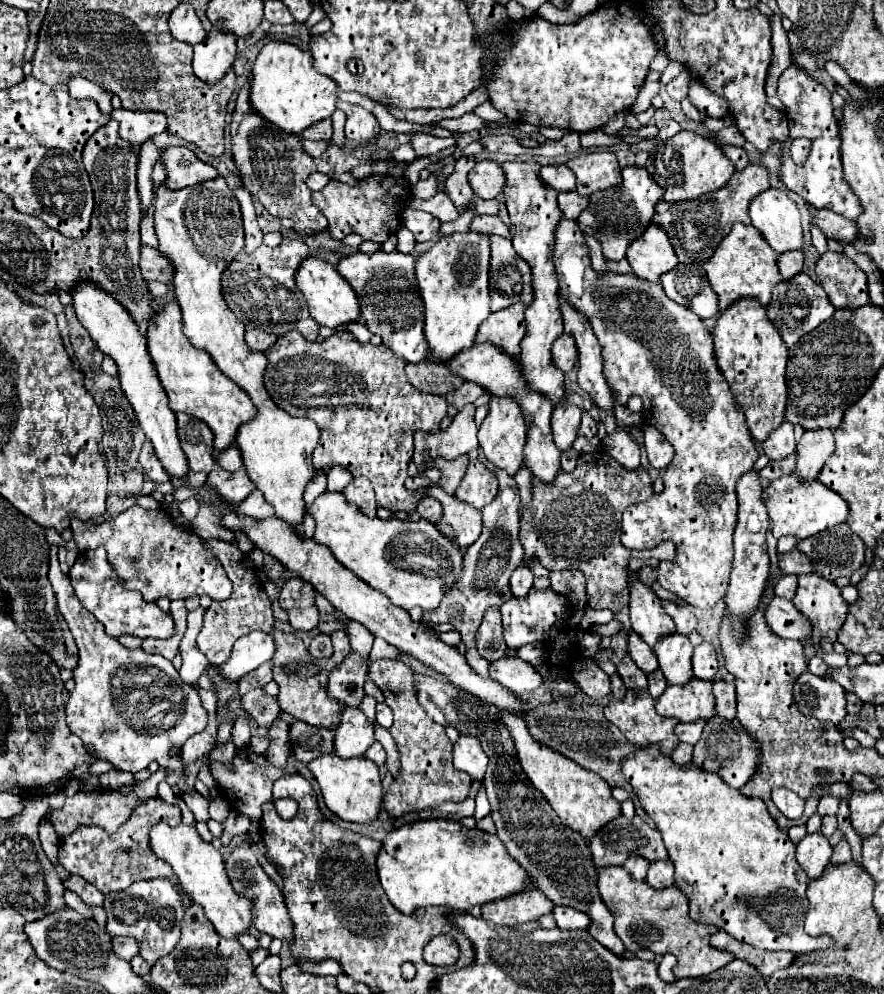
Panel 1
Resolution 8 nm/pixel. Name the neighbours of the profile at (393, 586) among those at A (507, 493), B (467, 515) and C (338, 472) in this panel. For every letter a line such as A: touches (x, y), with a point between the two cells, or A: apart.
A: touches (451, 586)
B: touches (448, 537)
C: touches (333, 492)

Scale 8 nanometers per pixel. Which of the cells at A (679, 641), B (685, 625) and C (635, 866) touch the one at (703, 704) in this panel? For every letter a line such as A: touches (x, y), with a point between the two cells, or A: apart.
A: touches (681, 684)
B: apart
C: apart

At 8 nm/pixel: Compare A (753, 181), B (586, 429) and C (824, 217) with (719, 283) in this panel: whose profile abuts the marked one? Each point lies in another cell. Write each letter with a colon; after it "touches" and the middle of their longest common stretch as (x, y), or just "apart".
A: touches (723, 238)
B: apart
C: apart

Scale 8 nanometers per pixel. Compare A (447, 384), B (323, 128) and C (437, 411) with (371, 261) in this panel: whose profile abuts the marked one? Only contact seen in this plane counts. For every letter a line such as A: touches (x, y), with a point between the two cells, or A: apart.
A: touches (418, 363)
B: apart
C: touches (394, 353)

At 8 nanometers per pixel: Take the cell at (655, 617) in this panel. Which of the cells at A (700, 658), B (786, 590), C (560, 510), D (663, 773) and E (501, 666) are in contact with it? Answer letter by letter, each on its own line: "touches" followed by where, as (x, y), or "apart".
A: apart
B: apart
C: touches (628, 594)
D: apart
E: apart

